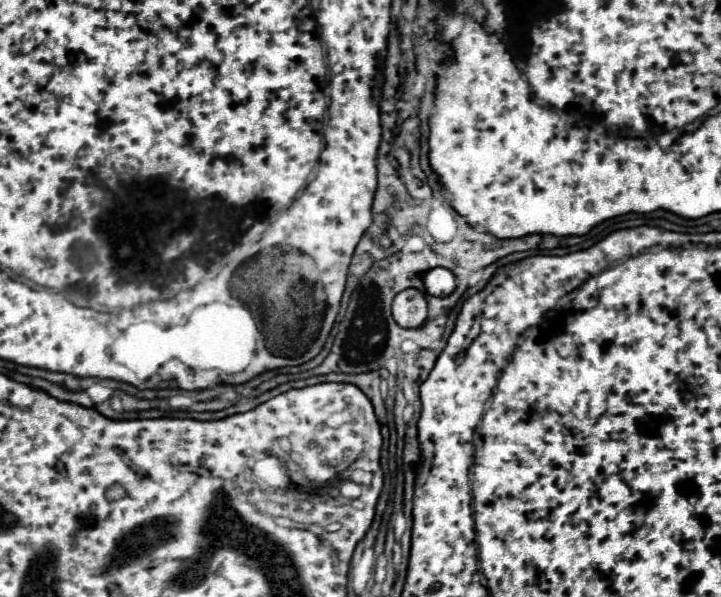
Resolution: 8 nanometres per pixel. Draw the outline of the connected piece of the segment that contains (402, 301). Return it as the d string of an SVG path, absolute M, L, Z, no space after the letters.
M405 289L393 299L393 319L405 329L419 329L427 321L427 299L419 289Z

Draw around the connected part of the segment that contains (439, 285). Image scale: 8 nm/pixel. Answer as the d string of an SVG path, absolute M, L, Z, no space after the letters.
M435 267L435 269L427 271L423 281L425 281L427 293L435 295L435 297L451 295L455 291L455 287L457 287L455 285L455 275L449 269L443 269L443 267Z

